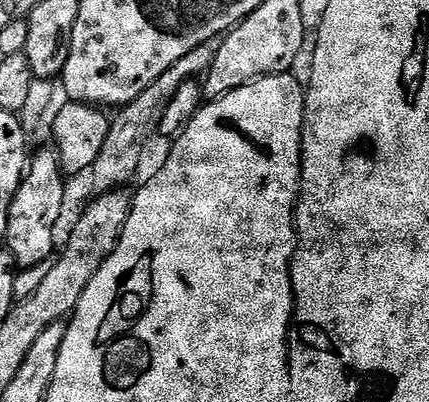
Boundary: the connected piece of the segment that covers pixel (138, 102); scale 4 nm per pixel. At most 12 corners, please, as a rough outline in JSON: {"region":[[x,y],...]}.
{"region":[[211,44],[177,58],[114,113],[95,165],[96,193],[131,184],[139,147],[173,94],[209,70]]}

